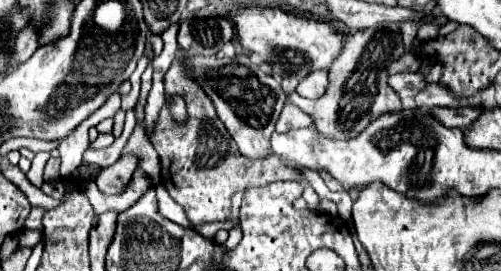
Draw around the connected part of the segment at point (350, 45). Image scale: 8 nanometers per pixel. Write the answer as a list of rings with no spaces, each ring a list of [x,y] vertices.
[[[400,22],[384,24],[380,28],[366,28],[346,36],[344,50],[340,58],[330,68],[330,84],[324,96],[318,100],[300,98],[296,92],[290,94],[290,100],[304,112],[314,118],[318,130],[330,138],[354,138],[364,126],[384,110],[400,110],[400,96],[388,84],[388,66],[404,54],[404,42],[400,34]]]

